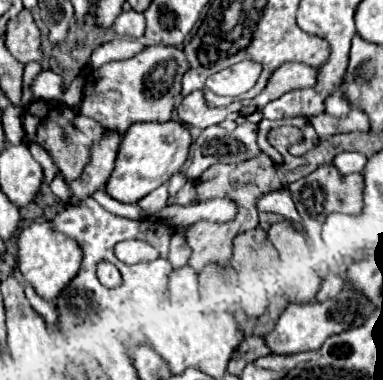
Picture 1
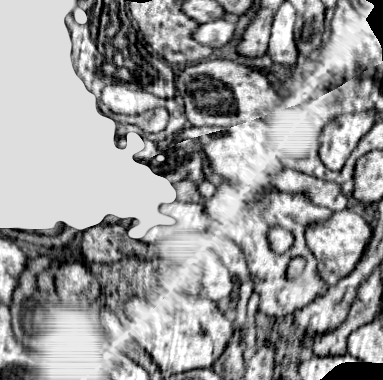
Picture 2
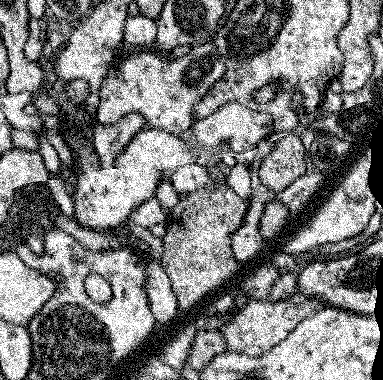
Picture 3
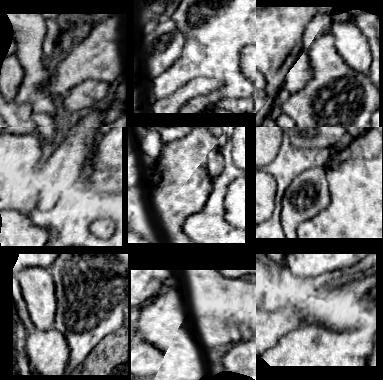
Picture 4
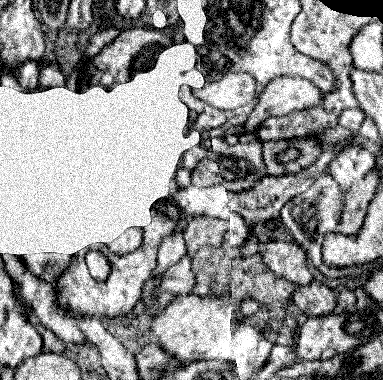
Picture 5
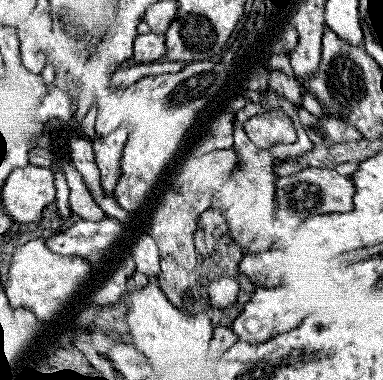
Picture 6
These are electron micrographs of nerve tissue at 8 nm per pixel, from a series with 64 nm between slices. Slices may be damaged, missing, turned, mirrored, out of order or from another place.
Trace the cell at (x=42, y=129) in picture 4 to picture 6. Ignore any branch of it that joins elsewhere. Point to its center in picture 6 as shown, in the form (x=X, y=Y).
(x=62, y=192)

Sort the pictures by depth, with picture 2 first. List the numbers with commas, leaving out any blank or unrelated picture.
2, 5, 1, 6, 3, 4

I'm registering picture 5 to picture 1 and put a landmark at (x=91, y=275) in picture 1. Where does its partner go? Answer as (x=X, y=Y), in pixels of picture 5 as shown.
(x=78, y=260)

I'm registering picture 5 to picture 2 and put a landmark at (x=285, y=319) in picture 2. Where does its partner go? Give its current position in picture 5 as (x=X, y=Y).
(x=103, y=320)

